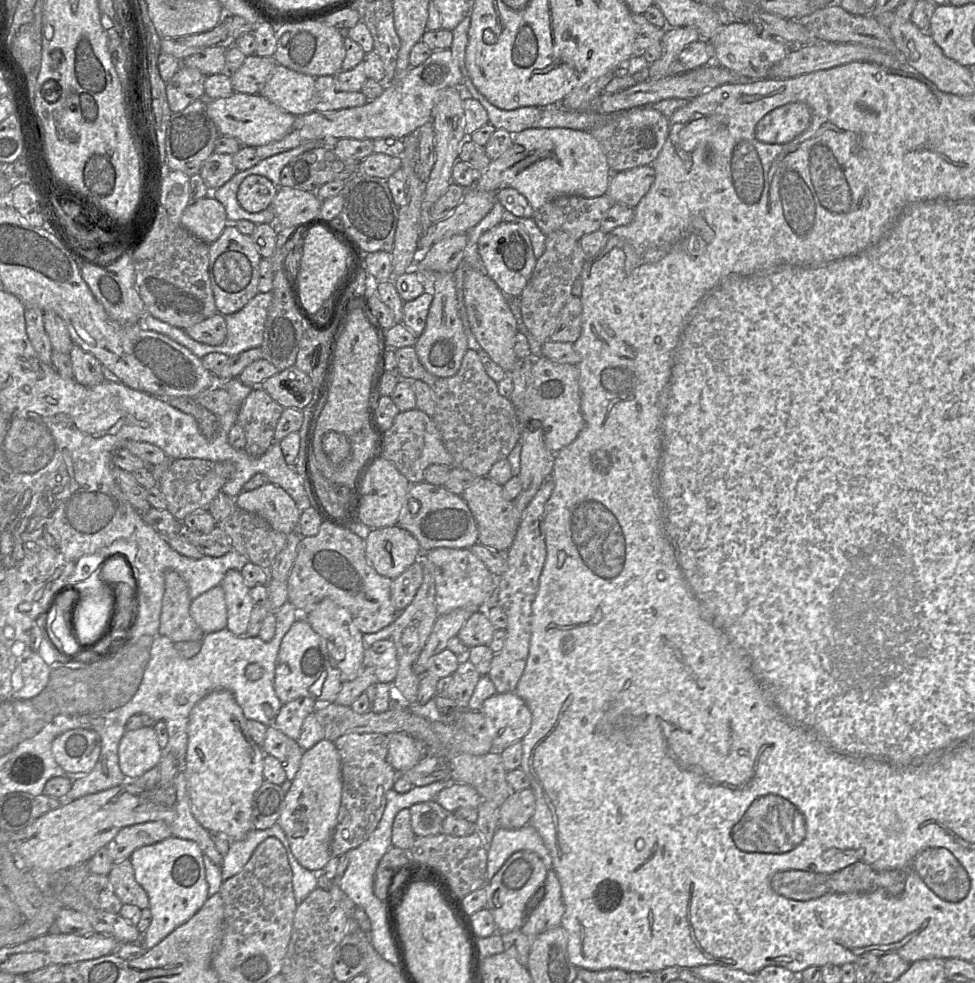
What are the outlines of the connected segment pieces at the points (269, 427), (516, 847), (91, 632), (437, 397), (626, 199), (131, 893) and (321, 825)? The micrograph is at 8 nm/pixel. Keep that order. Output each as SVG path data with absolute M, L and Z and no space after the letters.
M260 386L254 388L242 402L236 423L245 433L244 450L252 457L263 455L274 441L277 422L284 408Z
M529 824L520 829L497 828L488 847L486 883L499 871L504 862L517 851L529 851L537 854L548 870L552 869L552 859L542 838Z
M97 570L88 579L76 583L70 588L75 597L72 608L70 608L74 635L79 643L92 642L102 631L110 611L112 603L111 585L101 578L100 570Z
M402 347L395 350L399 374L405 380L421 380L433 391L436 410L431 417L441 440L452 458L452 467L465 469L476 477L486 477L499 460L506 459L521 438L520 421L516 409L509 398L498 392L497 383L485 372L480 358L474 350L468 349L462 359L458 372L448 378L439 378L430 374L420 363L414 347Z
M652 165L638 166L622 172L612 173L606 195L612 203L635 208L648 192L654 181Z
M130 859L114 863L107 876L122 904L134 905L140 910L149 908L148 895L136 881Z
M320 740L303 751L299 769L284 796L277 823L285 833L297 862L311 872L321 871L330 860L330 845L341 805L341 759L333 742Z

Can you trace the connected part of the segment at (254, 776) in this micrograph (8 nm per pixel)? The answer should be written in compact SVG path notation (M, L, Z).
M227 690L214 691L192 708L188 721L183 772L194 819L207 831L239 841L252 829L255 792L264 781L264 753L249 736L246 718Z

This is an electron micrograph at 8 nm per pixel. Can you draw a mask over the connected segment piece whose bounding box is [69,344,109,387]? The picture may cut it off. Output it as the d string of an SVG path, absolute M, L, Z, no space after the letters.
M73 345L69 356L73 369L73 379L79 384L92 387L102 383L109 376L102 364L78 345Z

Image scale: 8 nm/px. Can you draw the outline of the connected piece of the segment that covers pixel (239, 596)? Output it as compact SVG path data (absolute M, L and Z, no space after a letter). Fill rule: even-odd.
M230 569L225 573L220 585L225 594L227 626L239 638L246 638L250 615L254 607L250 588L245 584L240 571Z

